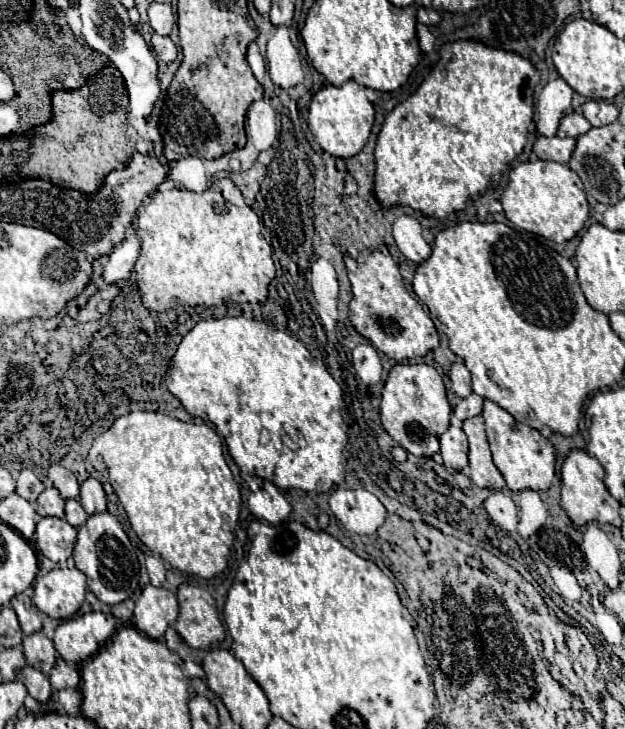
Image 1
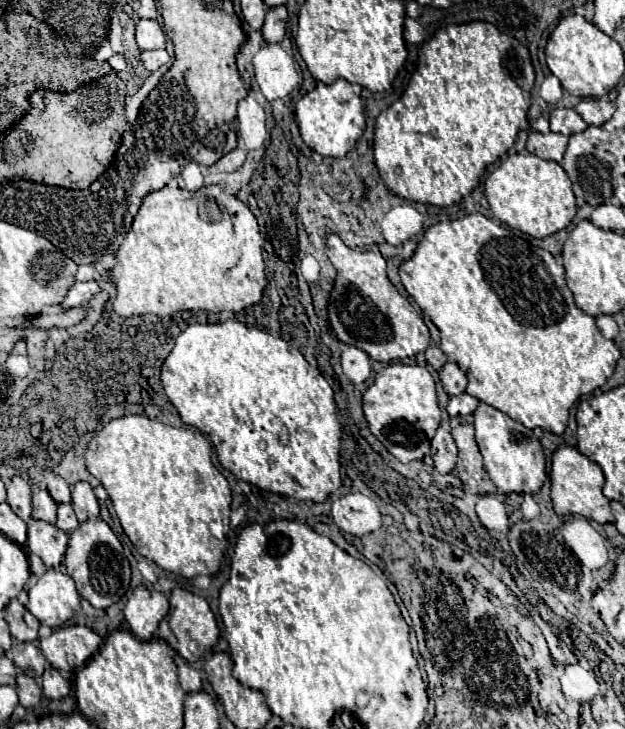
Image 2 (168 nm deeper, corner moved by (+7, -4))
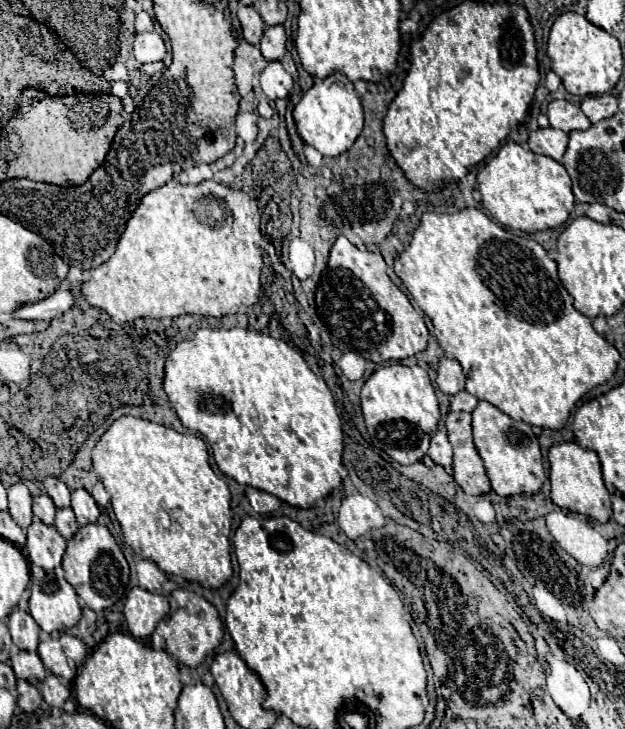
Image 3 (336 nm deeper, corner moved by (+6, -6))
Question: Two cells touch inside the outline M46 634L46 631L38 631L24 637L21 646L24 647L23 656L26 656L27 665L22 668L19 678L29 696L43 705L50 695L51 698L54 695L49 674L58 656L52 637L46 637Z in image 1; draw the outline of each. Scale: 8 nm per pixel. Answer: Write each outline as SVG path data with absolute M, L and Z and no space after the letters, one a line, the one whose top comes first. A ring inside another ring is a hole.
M38 631L24 637L21 646L24 647L23 656L26 656L28 665L42 671L49 676L57 660L57 652L52 637L46 637L46 631Z
M28 664L22 668L20 675L19 680L21 680L21 683L24 683L29 696L39 701L40 704L46 705L46 699L50 695L51 698L54 695L49 676L46 676L42 671L38 671L38 669L34 669L34 667Z

